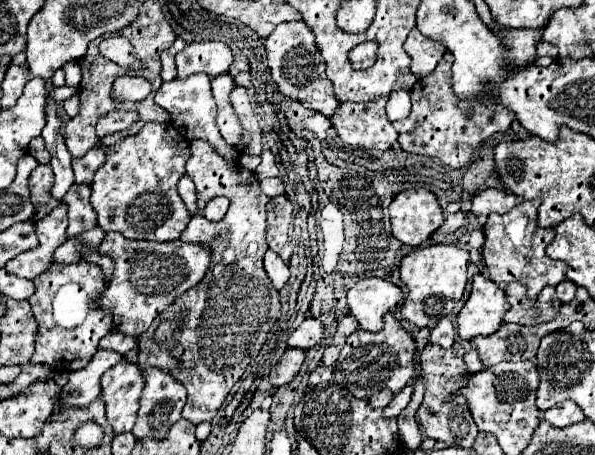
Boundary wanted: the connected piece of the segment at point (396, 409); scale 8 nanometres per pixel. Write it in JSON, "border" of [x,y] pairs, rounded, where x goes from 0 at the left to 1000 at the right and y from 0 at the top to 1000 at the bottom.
{"border":[[[686,844],[682,853],[676,853],[676,857],[662,870],[662,879],[649,892],[645,910],[649,910],[652,919],[669,914],[669,910],[686,892],[686,884],[689,884],[689,875],[692,875],[692,862],[696,862],[696,848],[692,848],[692,844]]]}

